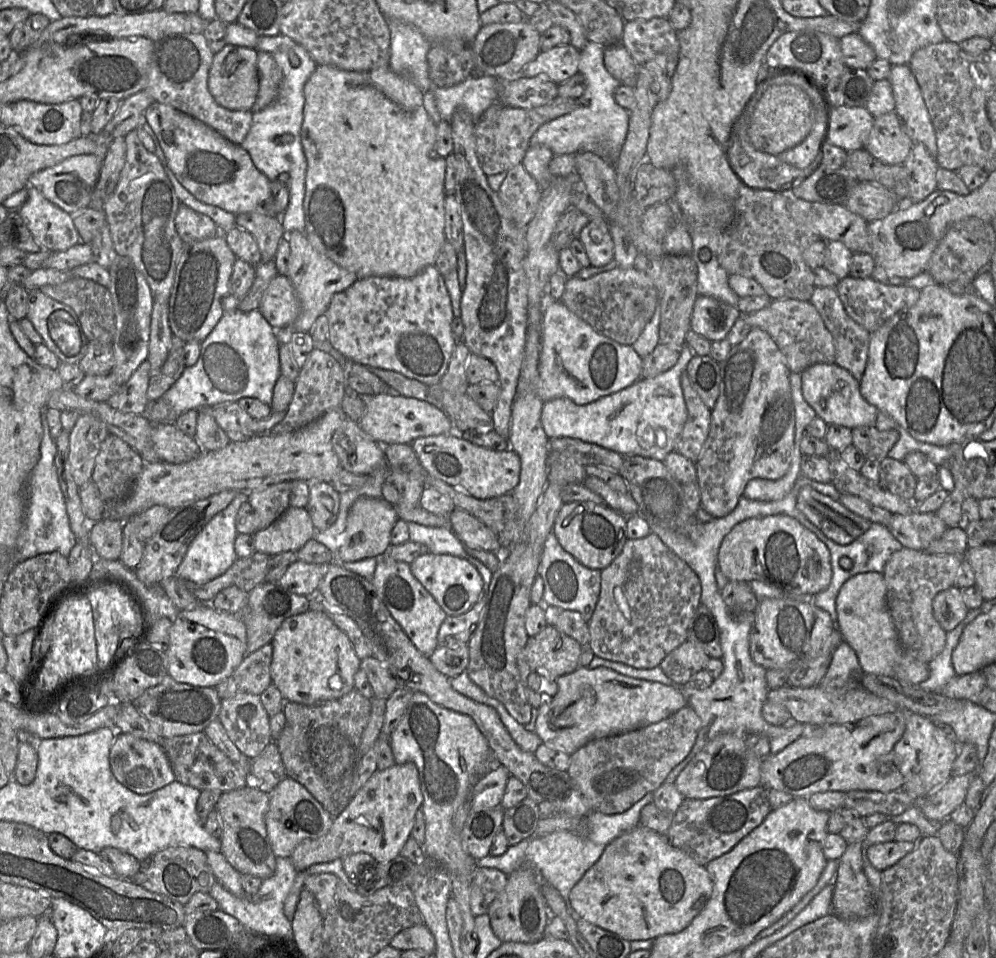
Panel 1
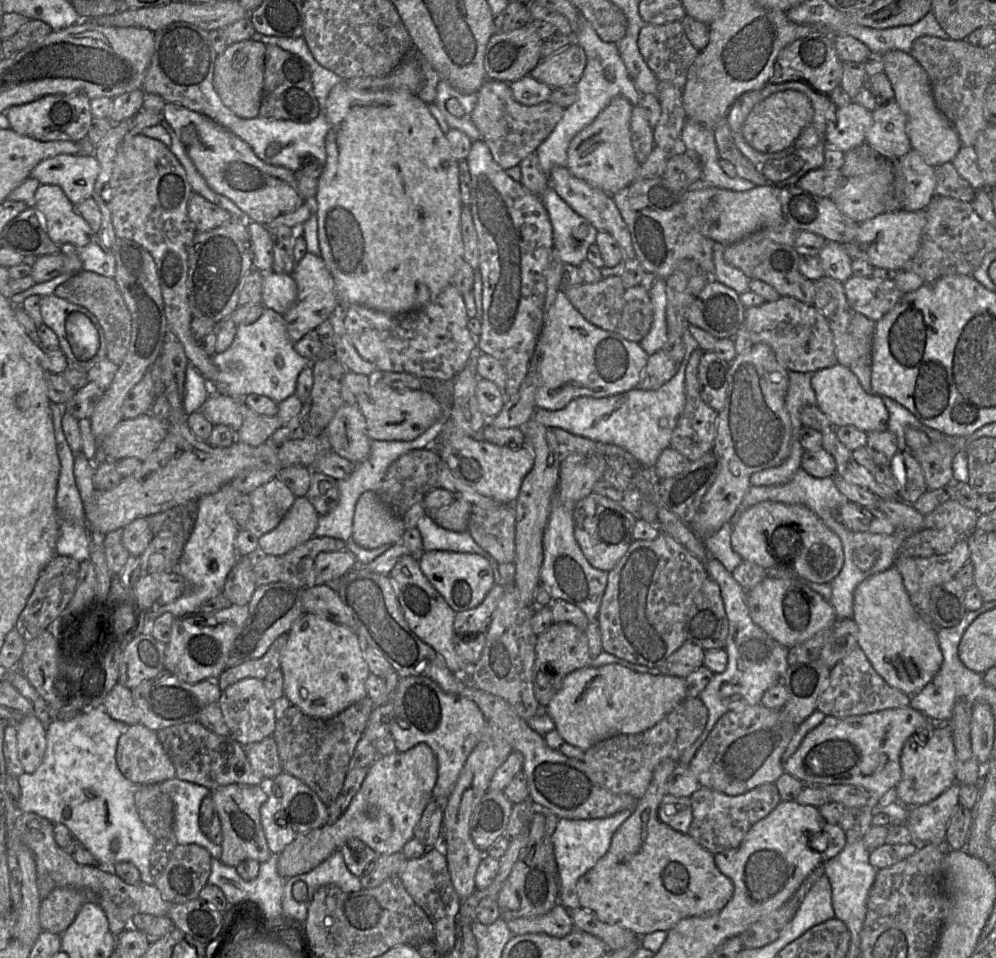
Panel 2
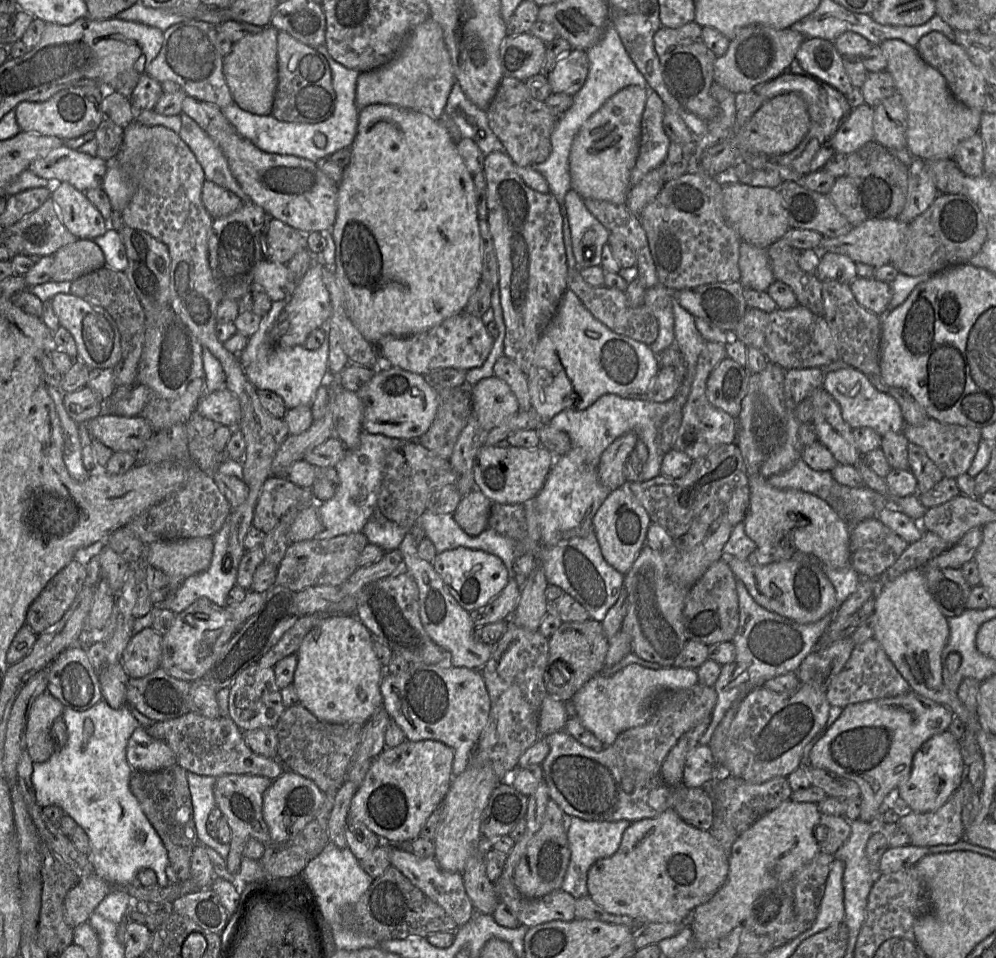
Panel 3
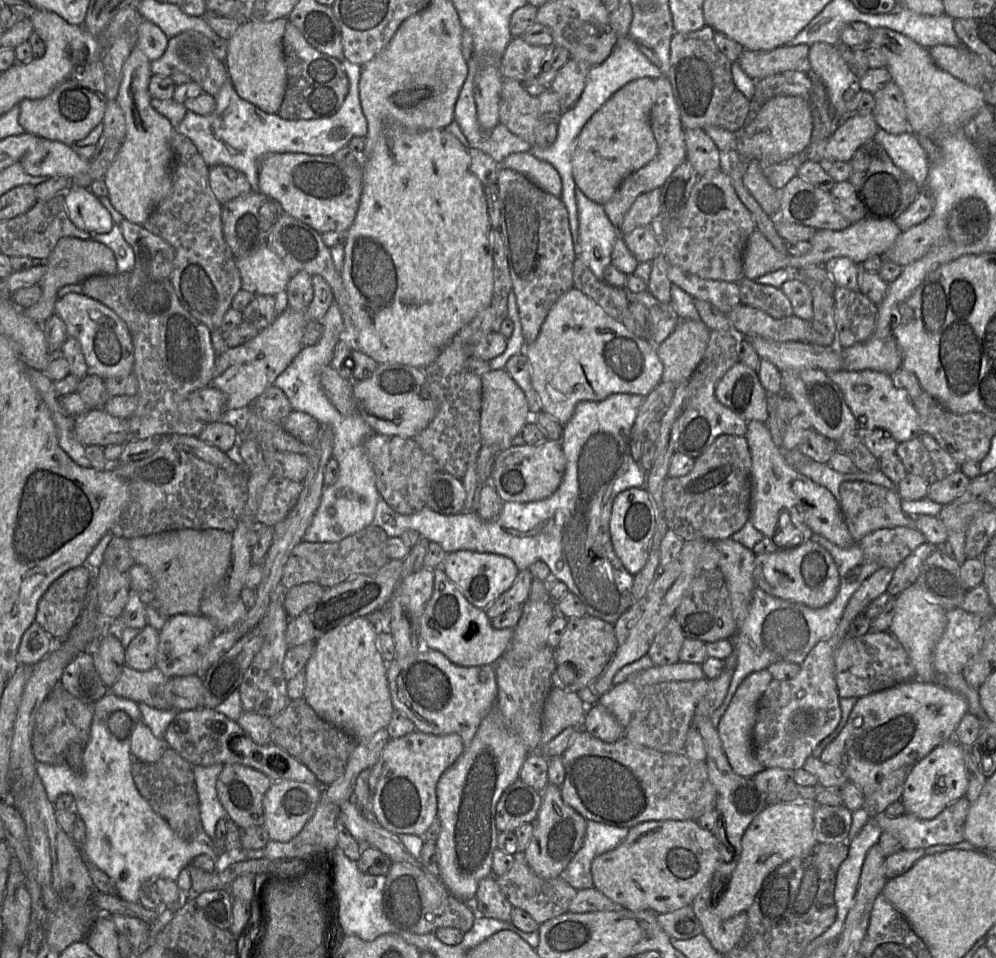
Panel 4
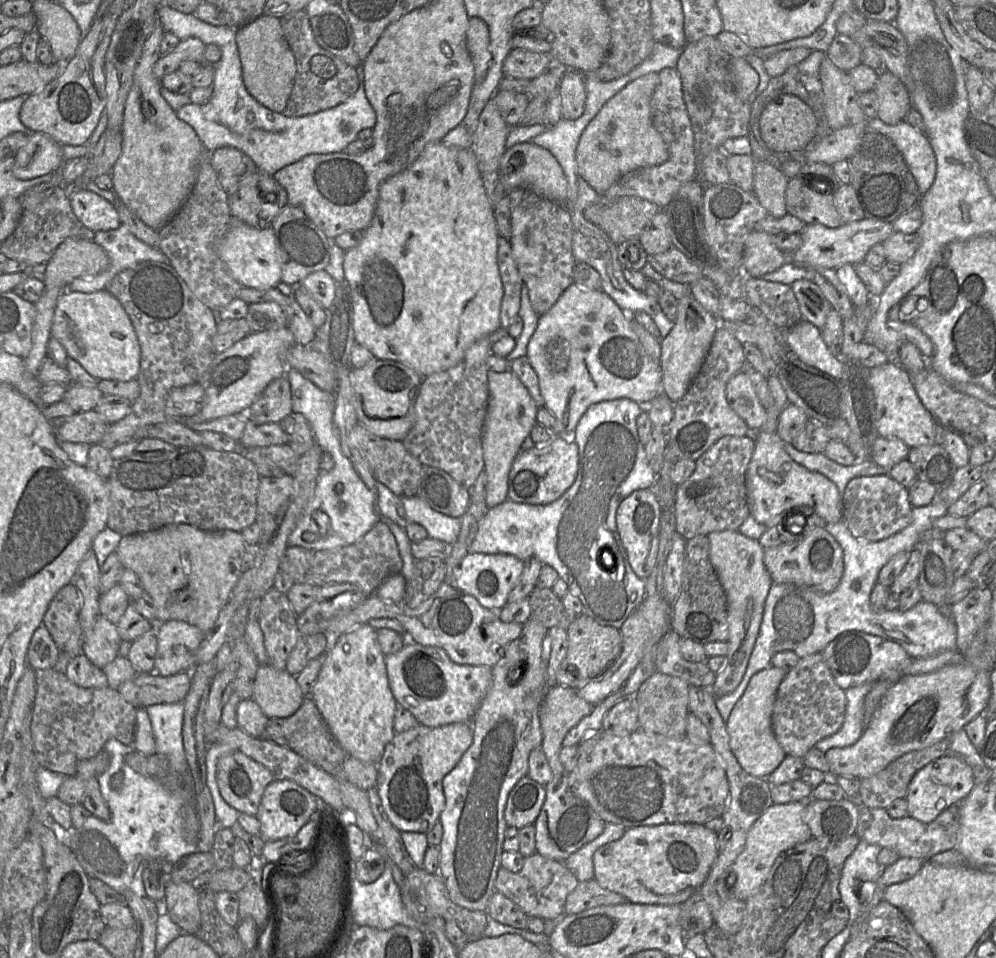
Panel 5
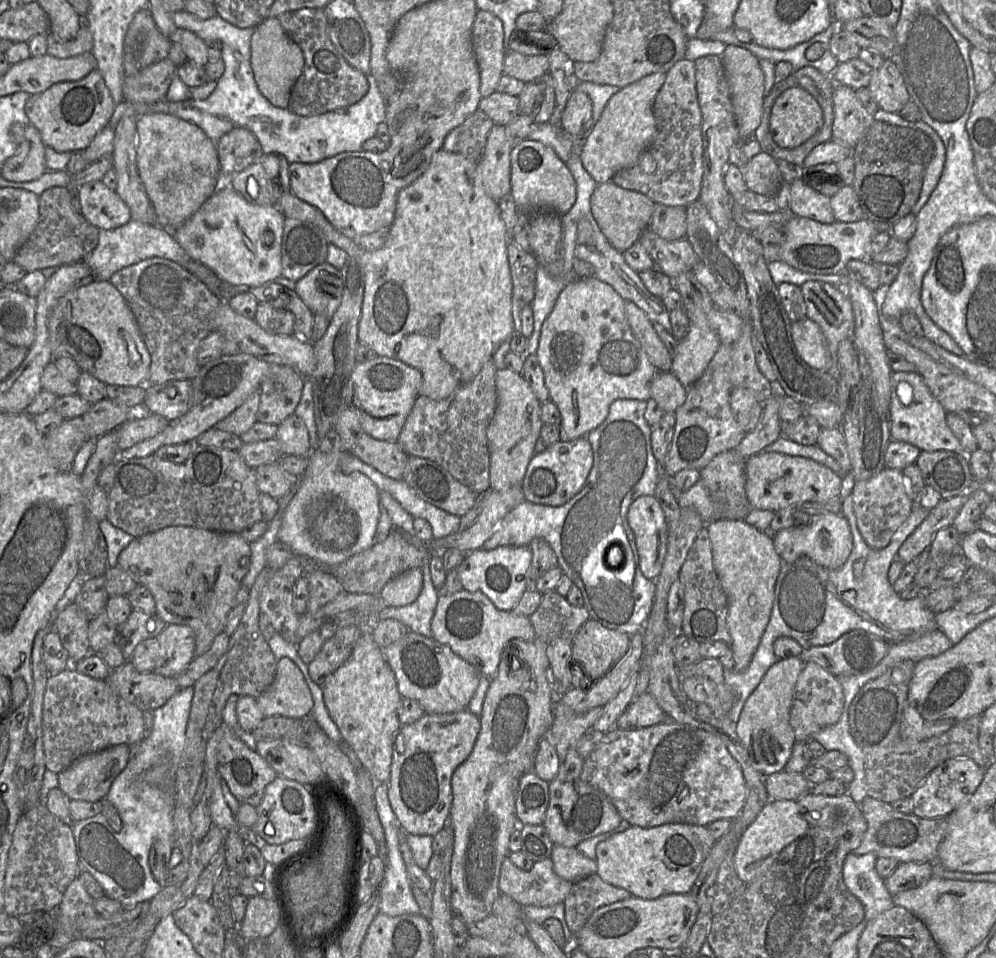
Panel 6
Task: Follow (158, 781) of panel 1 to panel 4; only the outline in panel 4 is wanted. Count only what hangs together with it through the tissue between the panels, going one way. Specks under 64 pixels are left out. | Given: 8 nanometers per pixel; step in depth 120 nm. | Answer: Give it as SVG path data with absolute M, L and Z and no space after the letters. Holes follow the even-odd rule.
M142 720L133 724L129 745L132 757L145 763L158 761L167 749L165 741L156 738Z

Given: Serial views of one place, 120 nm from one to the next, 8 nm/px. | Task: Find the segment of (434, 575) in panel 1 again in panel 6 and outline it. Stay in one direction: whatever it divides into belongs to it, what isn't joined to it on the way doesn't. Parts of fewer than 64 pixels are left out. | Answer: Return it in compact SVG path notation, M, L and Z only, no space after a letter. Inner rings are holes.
M500 546L493 550L478 549L469 552L457 568L458 577L463 589L471 593L480 591L485 594L500 611L512 611L525 591L529 588L528 570L531 566L532 553L529 546Z

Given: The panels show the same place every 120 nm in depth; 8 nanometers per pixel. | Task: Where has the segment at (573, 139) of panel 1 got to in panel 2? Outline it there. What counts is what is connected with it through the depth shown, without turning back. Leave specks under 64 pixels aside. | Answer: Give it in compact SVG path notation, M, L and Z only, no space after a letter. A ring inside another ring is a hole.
M579 12L578 19L578 30L575 33L574 42L584 50L587 63L583 75L576 85L578 91L577 100L565 109L559 123L535 151L541 170L545 175L548 175L553 167L566 167L567 151L572 139L592 123L614 98L622 96L635 107L642 95L628 75L617 44L603 42Z

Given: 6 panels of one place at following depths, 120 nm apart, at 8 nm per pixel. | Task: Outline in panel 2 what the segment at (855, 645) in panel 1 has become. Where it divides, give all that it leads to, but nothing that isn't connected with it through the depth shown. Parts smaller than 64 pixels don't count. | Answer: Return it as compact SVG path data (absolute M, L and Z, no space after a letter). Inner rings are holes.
M896 567L871 575L856 587L852 619L858 626L858 646L864 651L876 672L890 686L913 696L919 693L940 669L943 656L938 644L937 629L925 621L913 607Z

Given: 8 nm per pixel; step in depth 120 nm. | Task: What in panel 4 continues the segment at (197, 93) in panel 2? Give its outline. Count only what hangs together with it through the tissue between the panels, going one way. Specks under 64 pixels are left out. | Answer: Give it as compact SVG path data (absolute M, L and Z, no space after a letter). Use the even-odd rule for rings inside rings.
M189 30L169 38L164 54L151 62L152 75L171 76L182 72L196 82L202 91L212 96L217 95L223 84L228 80L225 62L219 60L212 51L212 40L204 34Z

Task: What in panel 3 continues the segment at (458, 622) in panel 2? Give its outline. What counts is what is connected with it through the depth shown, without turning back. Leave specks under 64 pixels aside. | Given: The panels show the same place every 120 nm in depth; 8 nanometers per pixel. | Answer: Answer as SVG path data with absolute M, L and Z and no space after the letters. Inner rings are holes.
M509 578L506 587L487 605L469 612L475 627L508 620L515 612L521 588L514 578Z

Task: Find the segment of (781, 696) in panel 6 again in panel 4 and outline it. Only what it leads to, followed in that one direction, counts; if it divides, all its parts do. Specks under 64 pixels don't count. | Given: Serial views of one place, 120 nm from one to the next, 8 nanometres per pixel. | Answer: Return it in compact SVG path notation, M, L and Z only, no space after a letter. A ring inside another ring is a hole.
M767 669L749 674L739 685L727 710L716 726L731 768L736 774L743 777L752 778L764 769L754 754L752 733L756 723L759 701L772 680Z

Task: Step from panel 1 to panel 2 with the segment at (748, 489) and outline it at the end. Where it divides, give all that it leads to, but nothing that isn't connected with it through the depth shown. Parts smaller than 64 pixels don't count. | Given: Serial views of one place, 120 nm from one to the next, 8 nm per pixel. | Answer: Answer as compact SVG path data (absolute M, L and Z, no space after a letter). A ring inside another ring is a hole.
M792 430L792 444L788 458L780 466L758 471L751 475L751 486L772 486L788 482L793 475L801 468L801 460L804 449L797 439L798 432Z

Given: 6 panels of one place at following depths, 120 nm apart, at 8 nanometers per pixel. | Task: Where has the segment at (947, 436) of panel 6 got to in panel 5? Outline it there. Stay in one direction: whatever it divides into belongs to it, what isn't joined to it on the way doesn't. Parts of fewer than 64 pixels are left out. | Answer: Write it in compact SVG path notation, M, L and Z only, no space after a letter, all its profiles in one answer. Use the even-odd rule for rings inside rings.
M897 361L870 368L869 384L873 391L880 436L899 439L910 448L935 444L935 420L922 404L911 375Z

